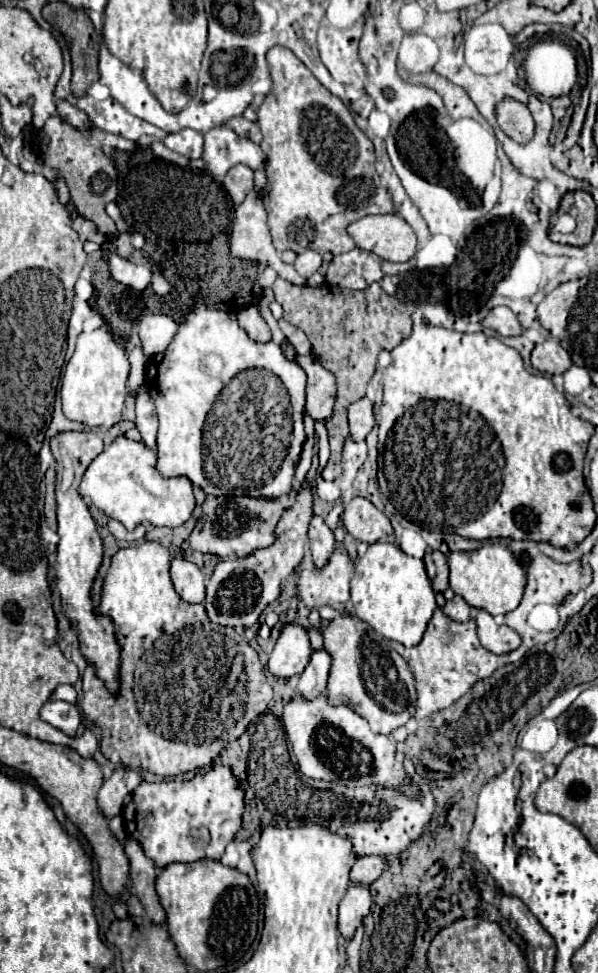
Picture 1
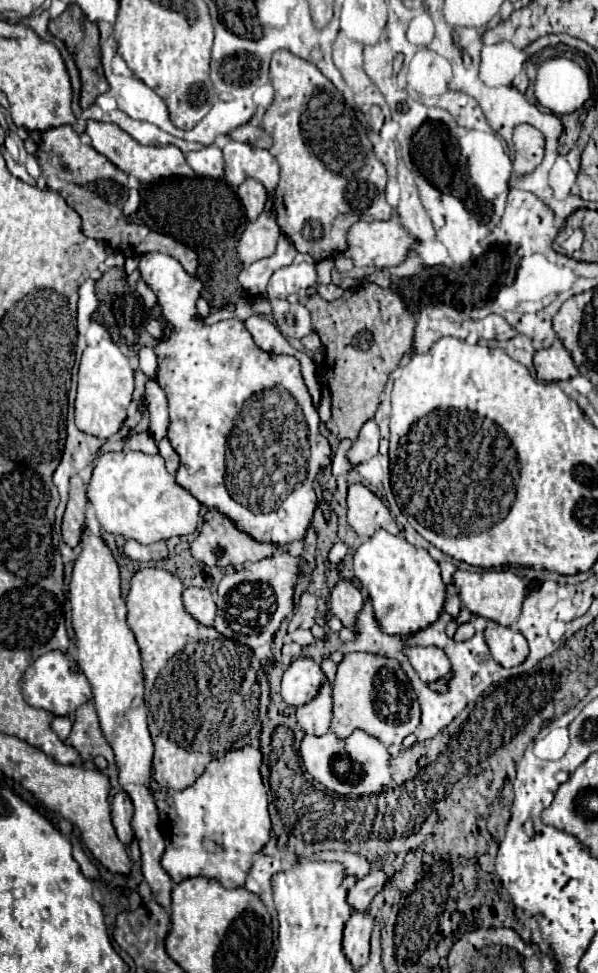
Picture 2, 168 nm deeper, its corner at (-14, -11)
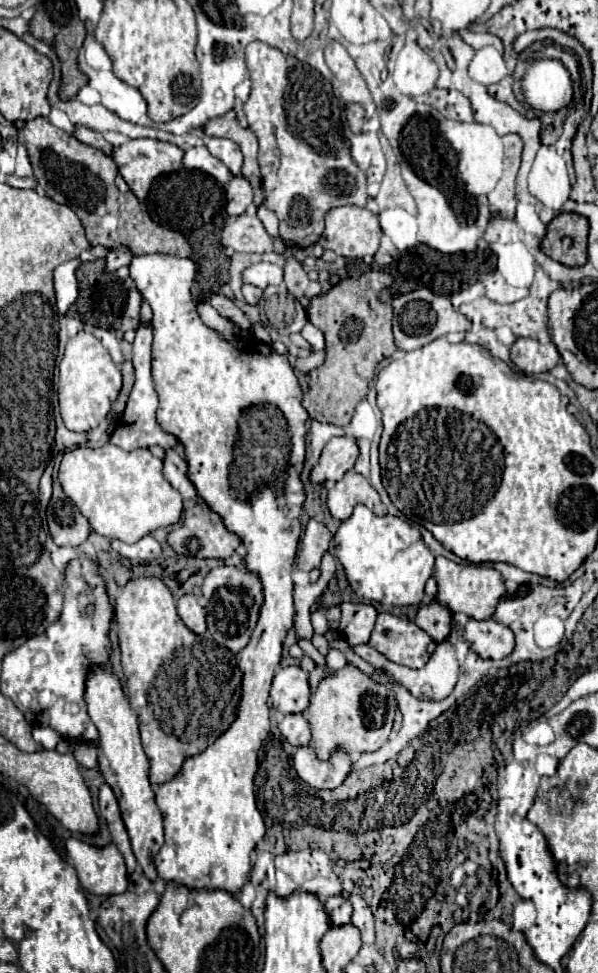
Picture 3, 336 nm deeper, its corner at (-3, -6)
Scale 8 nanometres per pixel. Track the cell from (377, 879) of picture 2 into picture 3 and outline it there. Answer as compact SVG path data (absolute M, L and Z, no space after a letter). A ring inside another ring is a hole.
M333 895L333 897L327 897L325 901L325 909L329 913L329 919L333 925L345 925L351 921L351 901L349 897L343 897L343 895Z

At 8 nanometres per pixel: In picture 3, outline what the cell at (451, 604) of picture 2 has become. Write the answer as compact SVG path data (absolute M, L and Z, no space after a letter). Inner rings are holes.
M437 599L421 605L415 623L433 639L433 641L443 641L447 639L449 631L451 631L451 611L439 603Z

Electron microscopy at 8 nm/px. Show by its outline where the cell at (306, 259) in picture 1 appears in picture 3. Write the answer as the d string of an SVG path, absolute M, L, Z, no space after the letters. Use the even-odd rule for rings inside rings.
M257 263L243 273L243 283L257 285L259 289L265 289L269 285L281 285L283 269L275 263Z

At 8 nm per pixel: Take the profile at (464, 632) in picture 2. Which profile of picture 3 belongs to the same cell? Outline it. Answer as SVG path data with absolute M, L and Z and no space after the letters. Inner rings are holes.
M445 639L443 643L439 643L437 649L435 649L435 653L431 655L429 663L427 663L423 669L415 671L415 673L413 673L413 669L407 669L407 667L401 667L401 665L395 665L395 663L387 661L383 655L379 655L379 653L377 653L373 647L369 647L369 645L355 645L353 649L355 649L357 655L361 655L365 661L369 661L375 669L385 669L385 671L389 671L389 673L395 677L397 683L401 683L403 687L407 687L407 689L409 689L415 697L419 697L419 699L431 699L431 701L445 699L445 697L453 691L453 687L455 687L455 683L457 683L457 677L459 677L459 663L457 663L457 655L455 655L455 645L453 645L449 639Z

